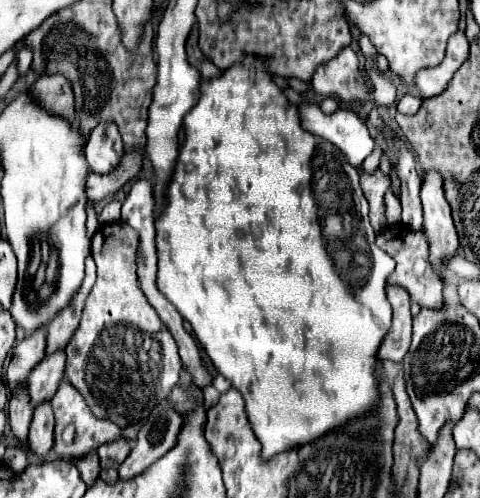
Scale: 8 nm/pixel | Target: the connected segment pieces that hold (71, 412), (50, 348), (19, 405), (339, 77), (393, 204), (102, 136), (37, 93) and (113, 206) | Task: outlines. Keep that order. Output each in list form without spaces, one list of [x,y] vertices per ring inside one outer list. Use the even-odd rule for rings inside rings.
[[[67,379],[61,381],[55,397],[51,399],[51,405],[53,405],[53,411],[55,411],[55,421],[57,421],[55,423],[55,447],[53,447],[53,451],[61,459],[79,459],[79,457],[95,451],[97,447],[101,447],[107,441],[121,439],[121,429],[115,423],[107,421],[107,419],[97,419],[91,413],[91,409],[87,407],[85,399],[79,395],[79,391],[75,391],[75,387],[71,387],[71,383],[67,383]],[[67,425],[75,427],[75,439],[73,439],[73,443],[65,443],[63,437],[61,437],[63,429]]]
[[[89,257],[85,261],[85,279],[79,287],[79,293],[73,295],[71,303],[59,311],[55,315],[55,319],[47,325],[47,355],[59,351],[59,349],[65,349],[65,345],[69,343],[71,335],[75,333],[79,321],[81,321],[81,311],[85,307],[85,299],[91,291],[95,283],[95,261]]]
[[[23,387],[23,391],[13,391],[9,401],[9,423],[19,441],[27,439],[31,417],[33,417],[33,405],[31,397],[27,395],[27,387]]]
[[[345,47],[327,65],[321,65],[313,75],[311,87],[321,97],[337,97],[341,101],[365,103],[371,97],[371,83],[361,73],[359,57],[351,47]]]
[[[388,190],[384,196],[386,205],[385,216],[388,226],[397,225],[401,222],[402,206],[400,200]]]
[[[99,123],[85,145],[85,155],[93,173],[105,175],[119,165],[123,155],[123,139],[115,127],[115,123]]]
[[[45,75],[39,77],[37,83],[29,89],[29,95],[37,99],[37,103],[51,111],[53,115],[59,115],[67,121],[75,121],[75,109],[73,109],[73,91],[71,83],[63,79],[63,75]]]
[[[112,201],[107,204],[100,213],[98,220],[101,225],[108,225],[119,221],[121,218],[121,203]]]

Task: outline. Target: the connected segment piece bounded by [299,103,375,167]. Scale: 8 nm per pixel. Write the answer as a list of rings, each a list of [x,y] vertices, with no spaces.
[[[301,105],[301,125],[309,133],[333,143],[353,167],[359,167],[375,149],[367,125],[351,111],[337,109],[325,115],[317,105]]]

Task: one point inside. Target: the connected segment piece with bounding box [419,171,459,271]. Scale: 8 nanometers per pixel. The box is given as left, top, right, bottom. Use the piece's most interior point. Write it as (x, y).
(439, 228)

